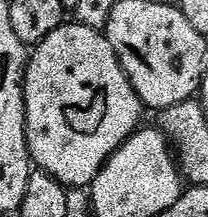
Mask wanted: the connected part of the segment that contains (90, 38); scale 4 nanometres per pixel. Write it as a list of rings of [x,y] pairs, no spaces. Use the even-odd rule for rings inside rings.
[[[65,23],[59,25],[54,31],[50,31],[50,35],[46,35],[46,39],[42,39],[39,45],[31,50],[28,68],[24,71],[24,122],[26,123],[28,154],[32,156],[35,168],[40,169],[43,173],[49,173],[65,187],[91,186],[92,181],[102,171],[102,167],[112,158],[112,154],[117,153],[130,140],[133,133],[141,128],[140,112],[142,112],[140,96],[134,91],[118,55],[114,55],[114,47],[110,47],[107,36],[101,30],[91,29],[79,23]]]

